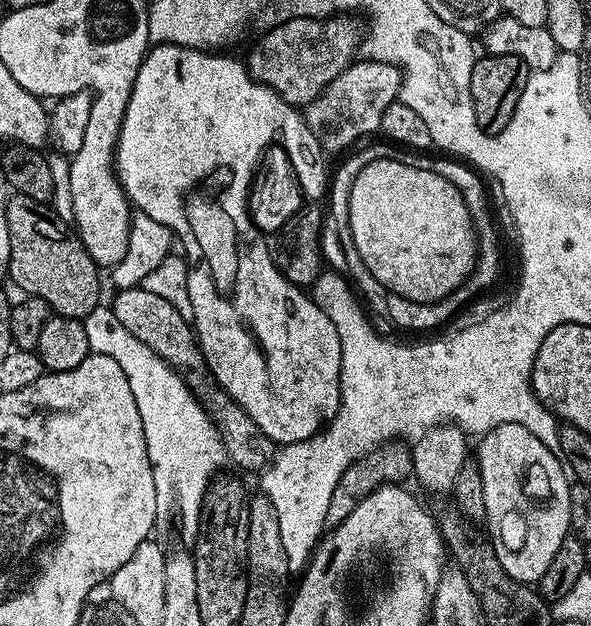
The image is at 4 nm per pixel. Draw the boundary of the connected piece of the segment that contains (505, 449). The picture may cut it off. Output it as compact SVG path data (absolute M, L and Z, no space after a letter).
M499 425L491 429L480 443L481 448L475 451L475 461L483 477L483 498L487 501L484 522L489 523L488 538L508 575L520 583L540 584L543 573L547 573L547 565L551 565L555 553L559 553L563 541L571 535L571 480L563 477L555 453L551 453L535 433L523 429L523 425Z

